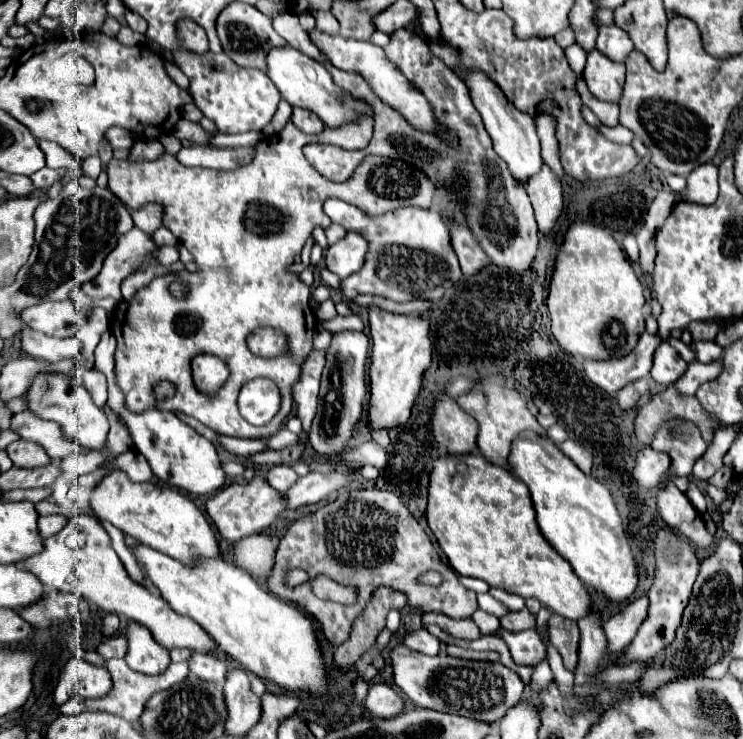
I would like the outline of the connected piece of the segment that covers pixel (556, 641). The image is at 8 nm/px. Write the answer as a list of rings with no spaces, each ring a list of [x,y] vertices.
[[[560,618],[560,626],[548,626],[548,640],[560,652],[564,666],[575,674],[579,650],[578,626],[574,620]]]

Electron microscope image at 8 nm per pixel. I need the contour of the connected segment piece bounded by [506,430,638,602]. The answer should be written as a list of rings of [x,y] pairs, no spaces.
[[[532,430],[522,432],[512,442],[506,462],[508,470],[528,486],[540,532],[550,546],[568,560],[580,580],[610,600],[624,602],[636,588],[638,570],[608,488],[580,472],[548,436]]]

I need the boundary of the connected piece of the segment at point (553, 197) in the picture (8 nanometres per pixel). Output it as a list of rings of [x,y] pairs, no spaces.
[[[544,164],[544,168],[540,168],[540,176],[532,176],[532,180],[528,180],[526,190],[532,200],[540,232],[548,234],[562,210],[560,180],[548,164]]]

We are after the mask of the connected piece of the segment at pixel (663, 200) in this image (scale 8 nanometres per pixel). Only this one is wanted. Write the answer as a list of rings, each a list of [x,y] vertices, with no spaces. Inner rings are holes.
[[[660,192],[654,198],[654,202],[648,208],[648,212],[646,212],[644,218],[646,228],[652,230],[652,232],[658,232],[664,226],[664,220],[670,216],[674,204],[676,204],[676,194],[674,192]]]

